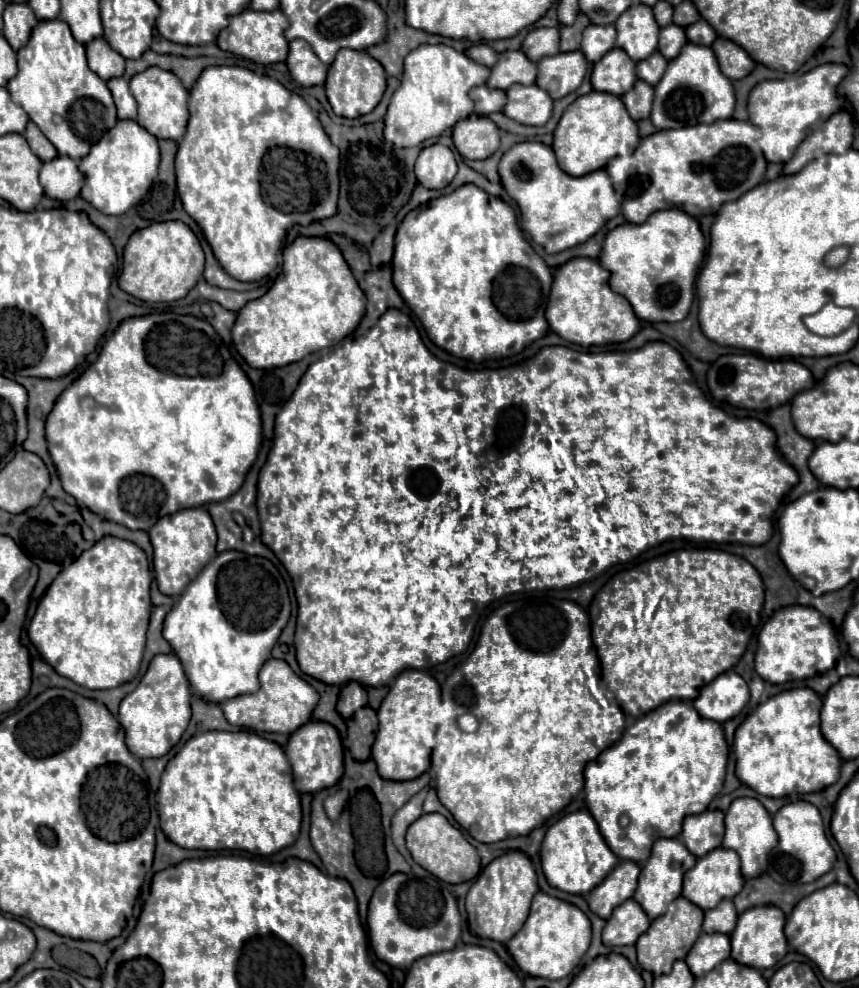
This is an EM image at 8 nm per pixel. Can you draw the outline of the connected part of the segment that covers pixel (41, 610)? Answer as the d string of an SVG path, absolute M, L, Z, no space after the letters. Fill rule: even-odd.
M106 536L86 550L76 562L64 568L48 586L26 630L28 638L38 648L46 664L50 664L60 676L66 676L84 688L108 690L130 682L140 670L146 644L148 618L152 610L151 582L152 574L146 554L134 542Z

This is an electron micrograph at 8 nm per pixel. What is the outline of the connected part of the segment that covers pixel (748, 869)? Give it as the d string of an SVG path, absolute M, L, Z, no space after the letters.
M736 798L726 812L726 834L722 848L736 850L742 860L744 878L758 878L766 872L768 852L778 844L778 834L772 826L772 816L756 798Z

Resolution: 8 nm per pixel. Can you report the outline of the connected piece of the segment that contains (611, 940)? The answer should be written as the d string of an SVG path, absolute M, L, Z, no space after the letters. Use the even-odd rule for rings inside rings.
M628 900L620 904L614 912L612 918L606 922L604 932L602 932L602 942L606 946L628 946L638 940L644 930L648 930L650 918L644 914L640 904L636 900Z

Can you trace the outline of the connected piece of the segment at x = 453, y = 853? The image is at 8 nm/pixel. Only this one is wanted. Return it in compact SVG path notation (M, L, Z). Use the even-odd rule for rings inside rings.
M424 814L414 824L410 824L406 834L406 846L416 864L448 884L474 880L480 874L480 856L476 848L442 814Z

